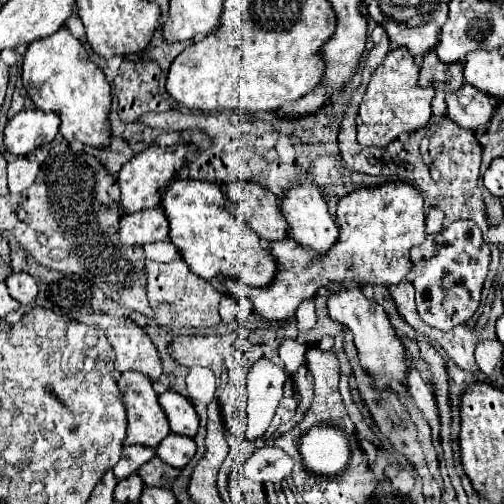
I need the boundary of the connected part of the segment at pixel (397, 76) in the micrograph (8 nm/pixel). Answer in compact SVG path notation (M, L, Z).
M400 47L386 55L386 59L376 67L376 71L370 77L370 83L366 87L366 93L362 97L356 125L358 125L358 141L364 147L376 145L386 147L392 143L400 133L404 131L418 131L428 125L430 121L430 103L434 99L432 87L420 87L418 85L418 73L420 67L414 61L414 57L408 53L408 49Z

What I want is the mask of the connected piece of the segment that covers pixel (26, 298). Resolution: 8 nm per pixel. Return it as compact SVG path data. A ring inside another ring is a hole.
M12 273L6 279L6 285L8 285L8 293L22 305L28 305L36 299L38 287L36 287L36 281L28 273Z

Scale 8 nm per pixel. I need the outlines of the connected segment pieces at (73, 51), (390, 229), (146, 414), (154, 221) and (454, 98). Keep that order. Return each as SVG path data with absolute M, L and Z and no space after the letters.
M62 27L54 35L34 41L24 55L24 87L30 99L42 111L52 111L60 117L60 133L68 143L78 141L86 147L106 149L110 145L110 107L112 91L104 77L104 71L88 59L82 43Z
M396 181L396 183L386 183L386 185L378 185L378 187L370 187L370 189L358 189L346 197L342 197L338 201L338 215L336 215L336 223L340 227L340 235L338 241L332 245L332 251L324 251L324 255L312 255L310 251L304 251L302 247L298 247L298 243L292 237L286 237L282 241L272 241L270 243L270 251L278 261L278 275L272 283L272 287L266 289L256 289L256 287L248 287L238 283L232 277L224 277L222 285L224 289L234 295L234 297L246 297L254 303L254 311L260 313L266 321L286 321L292 319L298 305L306 299L316 297L316 293L322 289L330 289L330 291L342 291L348 287L356 287L356 285L396 285L400 281L406 279L408 271L410 271L410 249L414 245L420 245L426 237L426 225L424 225L424 201L422 195L408 183Z
M126 371L122 373L118 385L128 409L128 435L124 445L144 445L156 449L170 433L170 425L158 405L152 381L138 371Z
M162 207L122 215L120 241L124 245L146 245L168 237L168 219Z
M468 83L452 93L446 93L446 105L448 105L448 117L470 131L476 131L478 127L486 125L494 113L494 105L488 95L482 91L476 91Z

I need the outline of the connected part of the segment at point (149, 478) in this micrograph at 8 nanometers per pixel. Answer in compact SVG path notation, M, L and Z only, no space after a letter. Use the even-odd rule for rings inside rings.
M154 455L148 463L144 463L144 467L140 467L138 475L148 487L170 487L170 483L180 475L180 469L166 465Z

